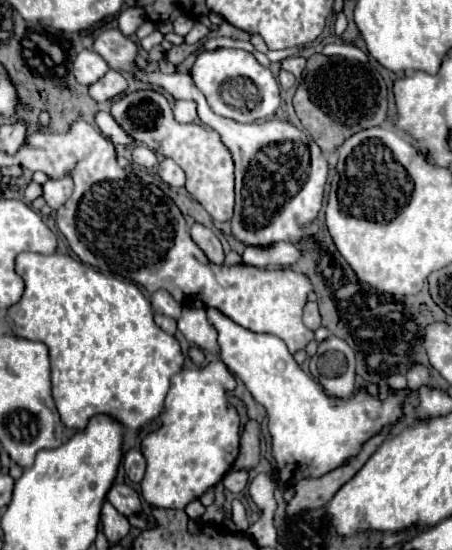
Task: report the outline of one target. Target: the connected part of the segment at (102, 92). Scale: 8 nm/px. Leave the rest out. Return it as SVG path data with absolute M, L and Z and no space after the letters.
M109 69L107 75L103 75L99 81L95 81L93 85L89 85L89 95L95 101L103 103L103 101L109 101L109 99L121 95L125 89L127 89L125 77L119 71Z

